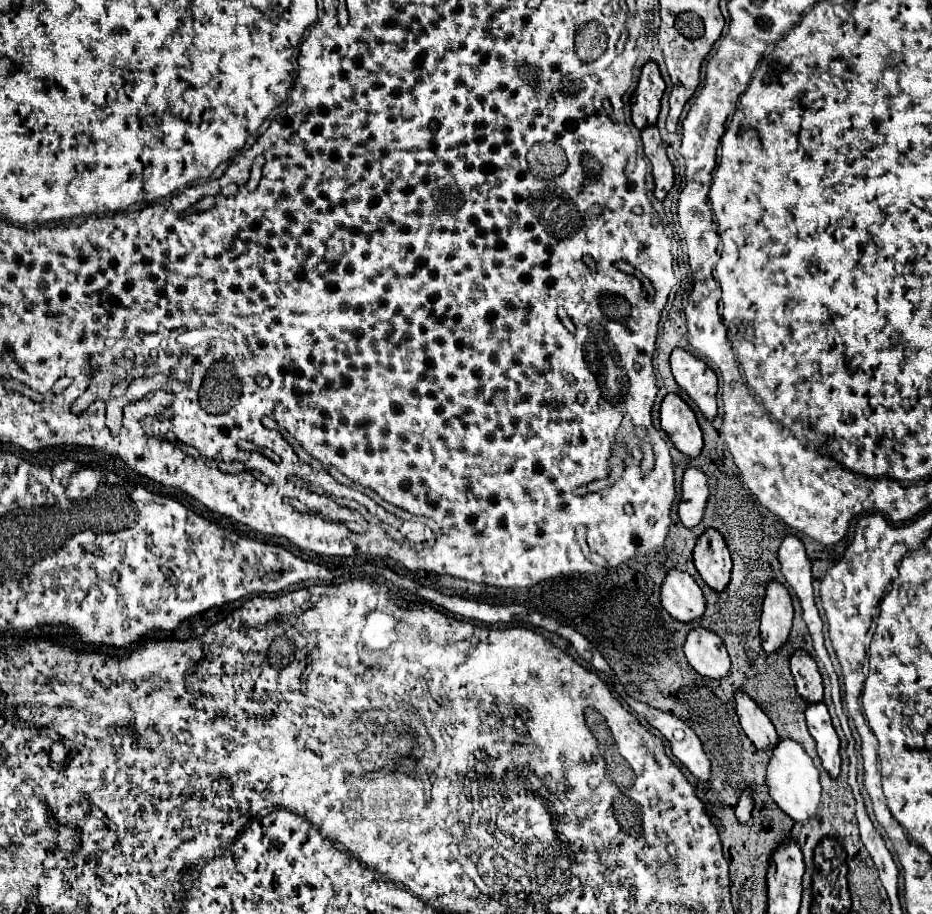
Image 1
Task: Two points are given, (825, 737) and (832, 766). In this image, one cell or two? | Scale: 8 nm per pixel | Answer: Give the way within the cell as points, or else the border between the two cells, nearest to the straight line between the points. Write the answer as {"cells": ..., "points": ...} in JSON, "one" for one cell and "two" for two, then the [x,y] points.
{"cells":"one","points":[[830,752]]}

